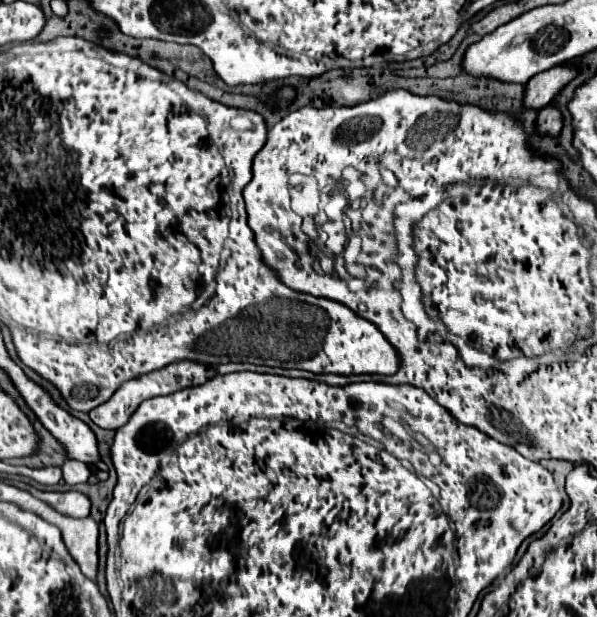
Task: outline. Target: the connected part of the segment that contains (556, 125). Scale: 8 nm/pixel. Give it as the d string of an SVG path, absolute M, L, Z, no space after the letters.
M554 103L542 107L538 111L536 127L538 127L540 133L548 133L548 135L554 135L554 137L560 135L560 131L562 131L562 113L560 113L560 109Z

